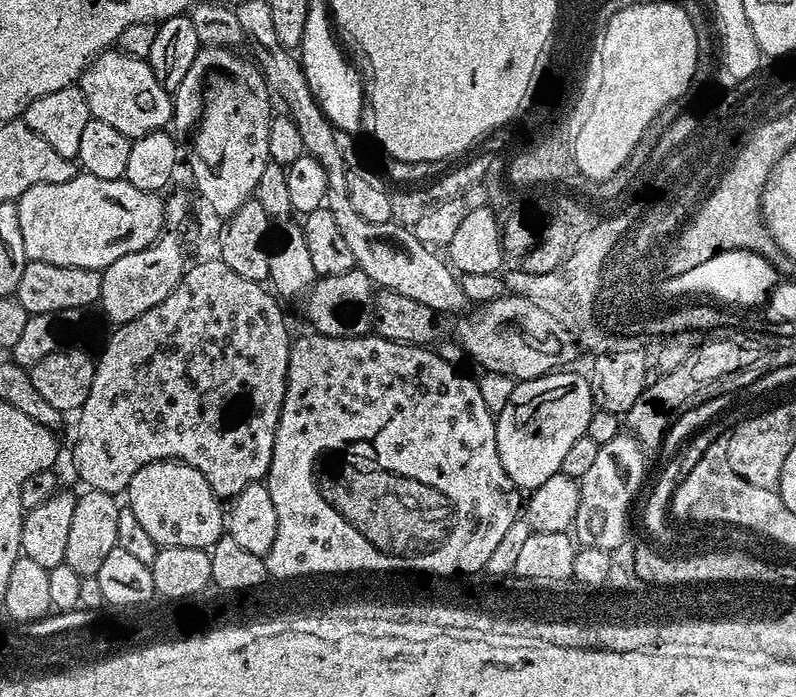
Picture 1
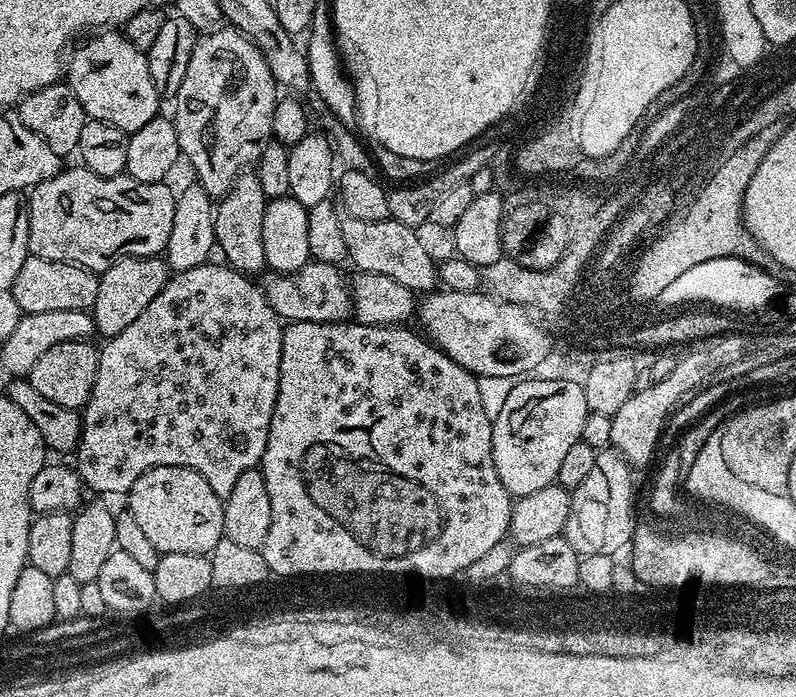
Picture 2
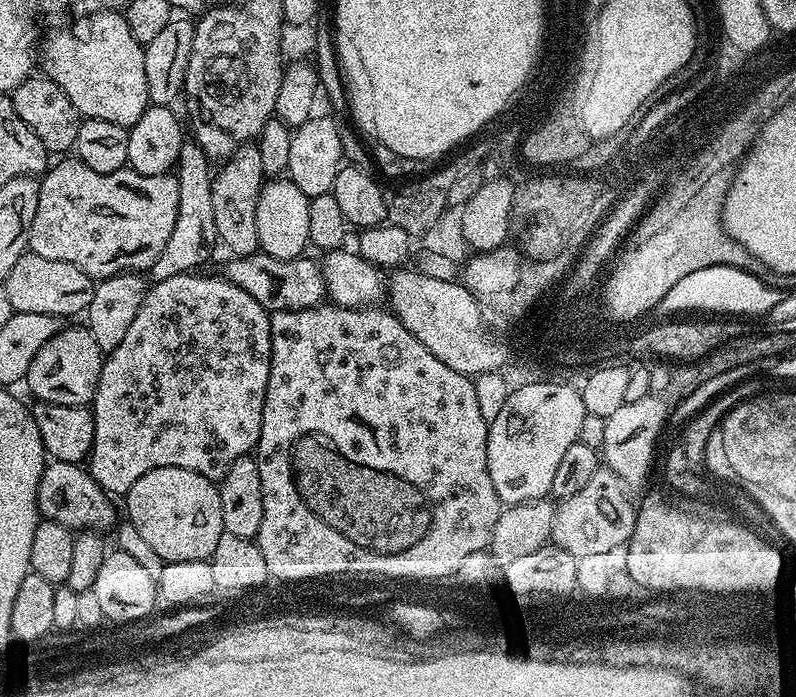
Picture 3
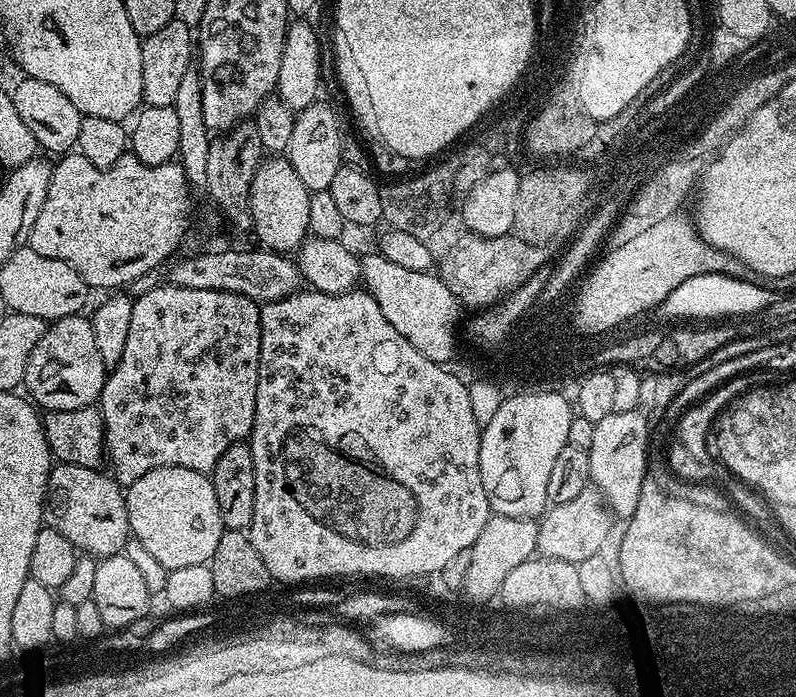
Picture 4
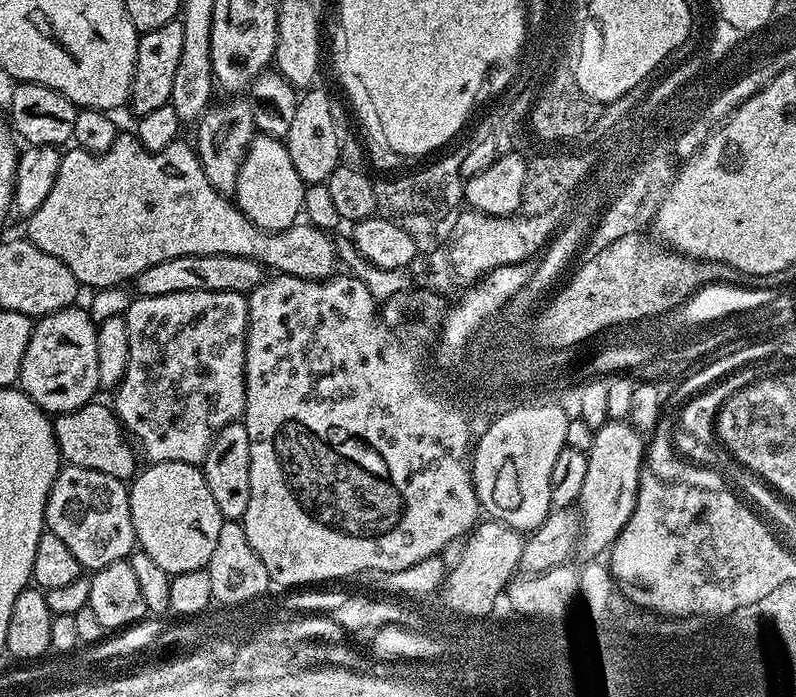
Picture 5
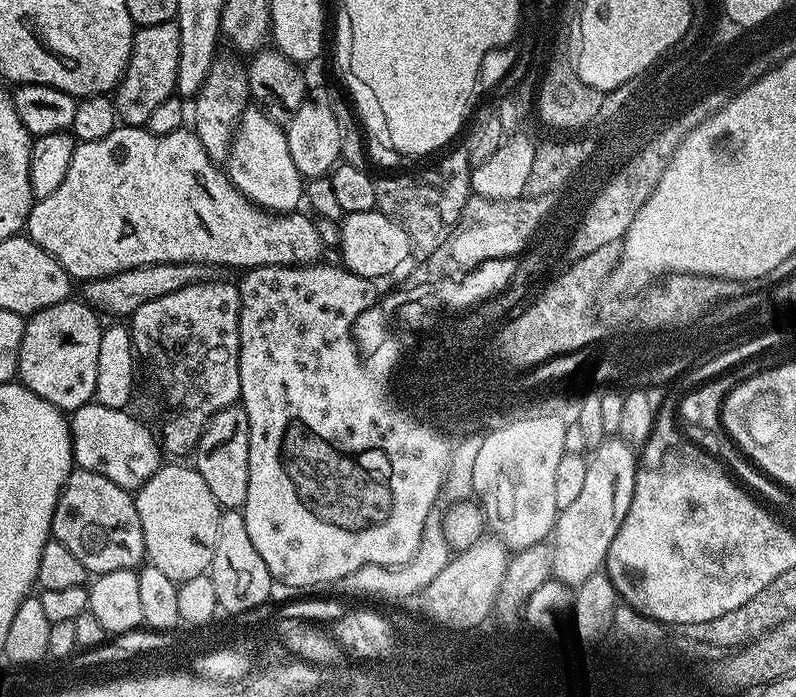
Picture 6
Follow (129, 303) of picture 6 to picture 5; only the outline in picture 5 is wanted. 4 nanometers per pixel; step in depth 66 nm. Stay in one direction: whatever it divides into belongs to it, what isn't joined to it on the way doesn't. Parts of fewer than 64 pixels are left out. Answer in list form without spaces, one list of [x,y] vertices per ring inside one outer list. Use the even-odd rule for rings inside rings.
[[[182,254],[182,258],[166,258],[166,262],[157,262],[142,270],[142,274],[135,278],[134,292],[136,296],[178,294],[182,290],[218,290],[247,294],[254,291],[264,279],[264,265],[250,258],[234,254]]]

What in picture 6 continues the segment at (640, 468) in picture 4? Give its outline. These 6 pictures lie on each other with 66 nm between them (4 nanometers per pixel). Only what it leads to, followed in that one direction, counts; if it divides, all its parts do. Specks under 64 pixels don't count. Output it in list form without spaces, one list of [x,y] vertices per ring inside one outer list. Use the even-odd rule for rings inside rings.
[[[605,438],[587,457],[586,479],[584,489],[572,505],[566,506],[556,517],[555,528],[551,531],[550,547],[552,549],[551,575],[562,584],[579,586],[594,573],[604,568],[604,559],[610,550],[610,542],[614,542],[614,534],[618,534],[618,526],[622,526],[622,518],[626,518],[626,510],[630,510],[630,498],[634,498],[634,482],[638,471],[638,456],[631,444],[621,438]]]

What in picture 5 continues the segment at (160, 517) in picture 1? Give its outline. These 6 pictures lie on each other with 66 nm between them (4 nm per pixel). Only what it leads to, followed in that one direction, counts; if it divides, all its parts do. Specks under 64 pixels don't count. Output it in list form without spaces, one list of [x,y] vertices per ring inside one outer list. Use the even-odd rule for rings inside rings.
[[[158,462],[145,469],[128,489],[139,551],[150,554],[151,560],[170,577],[207,569],[225,518],[210,494],[210,486],[206,486],[203,471],[186,462]]]

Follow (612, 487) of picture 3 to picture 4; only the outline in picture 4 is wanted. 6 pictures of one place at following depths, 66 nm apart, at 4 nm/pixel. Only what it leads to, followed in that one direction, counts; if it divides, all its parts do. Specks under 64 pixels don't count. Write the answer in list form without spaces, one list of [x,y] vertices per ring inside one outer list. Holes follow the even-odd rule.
[[[585,490],[582,494],[578,494],[578,498],[574,498],[574,502],[553,504],[538,520],[540,533],[536,543],[537,553],[575,565],[586,562],[586,558],[590,558],[590,554],[598,554],[598,550],[602,550],[609,543],[608,535],[612,532],[612,520],[614,521],[613,513],[605,504],[604,497],[595,490]]]

